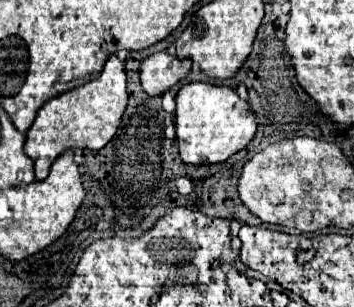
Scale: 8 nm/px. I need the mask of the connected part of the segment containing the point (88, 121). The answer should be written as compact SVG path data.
M111 56L99 74L99 80L93 80L81 88L69 90L63 96L57 96L37 112L33 126L27 132L25 154L35 164L35 180L45 180L51 164L57 156L67 150L101 150L117 132L123 112L127 108L127 88L125 88L125 68L117 56Z

